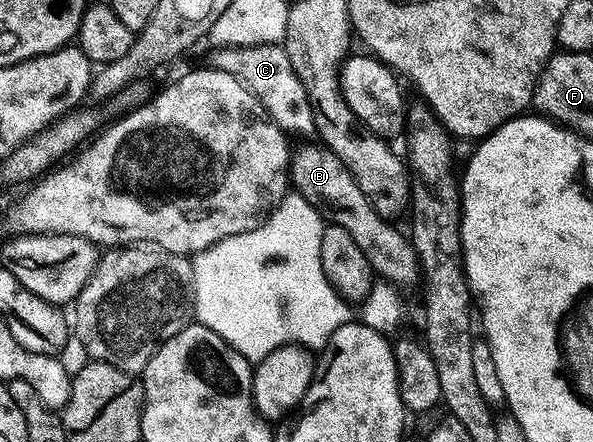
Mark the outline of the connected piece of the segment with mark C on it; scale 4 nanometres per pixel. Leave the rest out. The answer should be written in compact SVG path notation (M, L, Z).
M282 45L273 46L220 46L210 51L210 65L221 72L229 72L240 82L243 87L263 105L265 112L284 132L299 132L301 134L311 134L315 129L313 120L313 108L309 104L309 96L305 96L305 84L297 80L297 72L293 72L293 64L289 64L289 56L284 52Z

